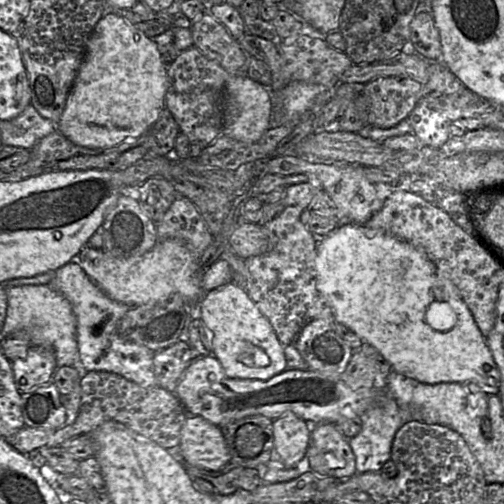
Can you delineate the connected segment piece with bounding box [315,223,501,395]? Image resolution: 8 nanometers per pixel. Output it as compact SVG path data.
M340 223L334 231L317 239L315 268L316 288L325 304L331 308L335 319L352 330L363 342L374 346L394 371L421 383L460 383L479 388L487 394L499 395L501 375L486 343L486 338L478 329L470 310L456 288L437 271L435 264L424 251L382 229L372 229L365 224Z

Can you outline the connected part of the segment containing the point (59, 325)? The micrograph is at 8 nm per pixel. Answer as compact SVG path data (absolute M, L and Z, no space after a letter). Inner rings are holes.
M23 285L7 287L6 295L8 299L7 315L1 334L3 338L11 333L22 330L25 331L33 344L40 348L51 348L56 357L57 368L63 366L74 366L81 361L77 341L77 319L69 301L59 292L53 290L49 285Z

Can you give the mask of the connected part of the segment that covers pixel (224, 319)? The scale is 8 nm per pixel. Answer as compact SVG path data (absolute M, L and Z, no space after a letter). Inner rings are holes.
M228 283L205 294L199 301L198 317L212 331L213 355L227 377L268 380L287 369L283 345L271 323L239 285Z

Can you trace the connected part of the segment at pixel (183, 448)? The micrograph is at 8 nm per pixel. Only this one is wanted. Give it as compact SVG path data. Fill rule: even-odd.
M186 414L179 453L187 463L209 470L219 470L231 461L220 427L198 415Z

